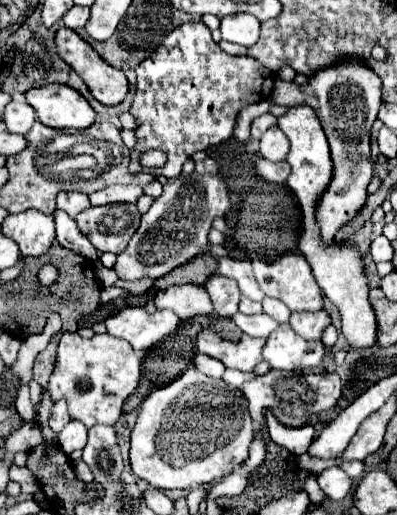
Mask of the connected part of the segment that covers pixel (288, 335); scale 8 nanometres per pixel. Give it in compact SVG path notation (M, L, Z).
M283 324L273 334L269 334L263 346L263 360L269 362L271 368L281 370L297 370L307 366L313 368L323 362L323 356L323 342L307 342L295 334L289 324Z

